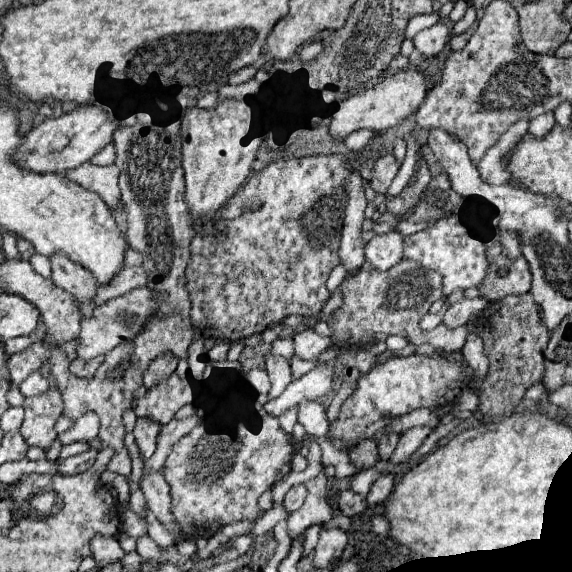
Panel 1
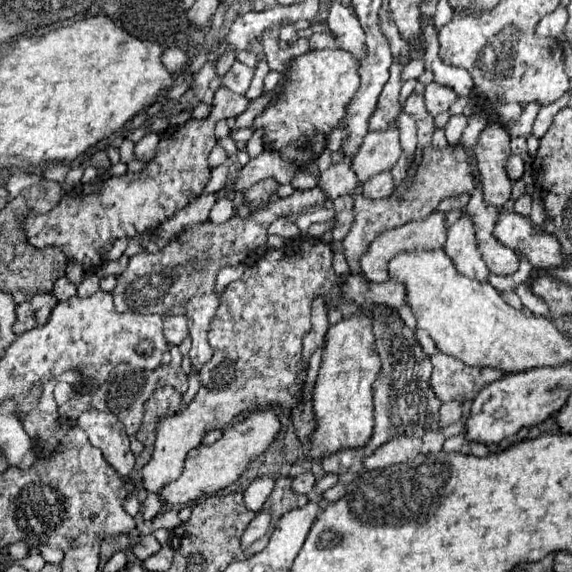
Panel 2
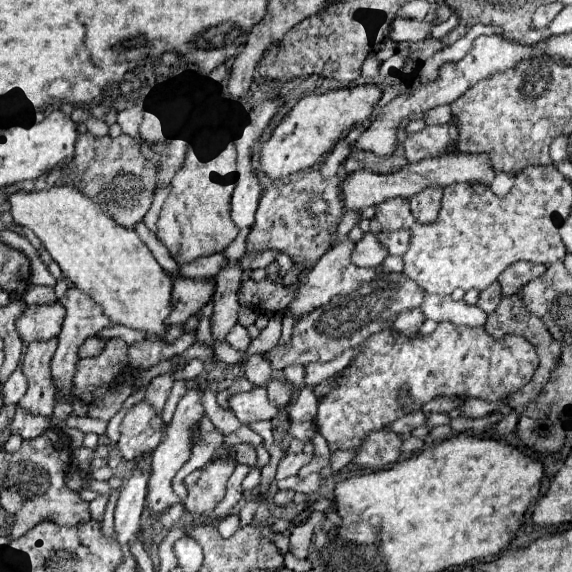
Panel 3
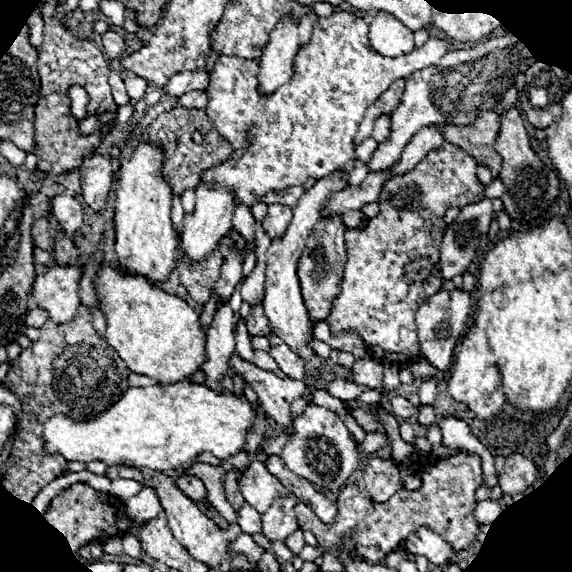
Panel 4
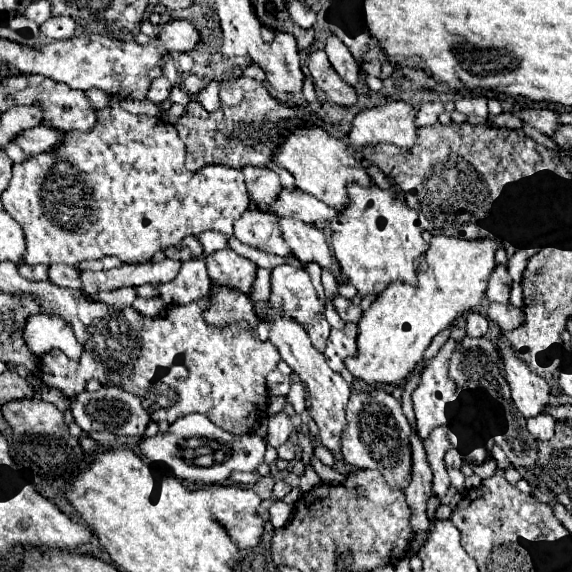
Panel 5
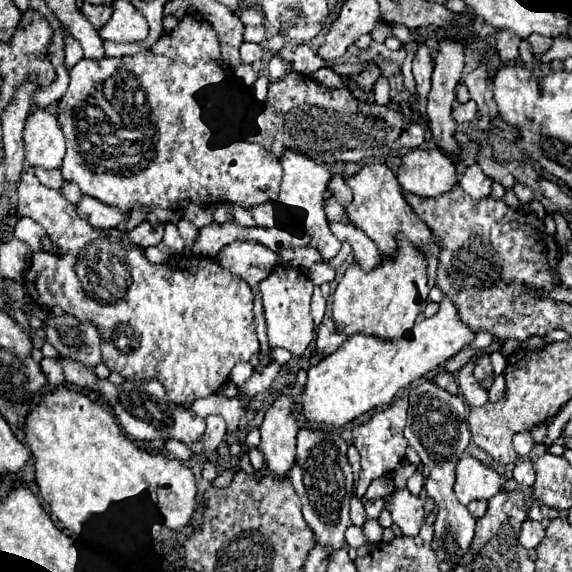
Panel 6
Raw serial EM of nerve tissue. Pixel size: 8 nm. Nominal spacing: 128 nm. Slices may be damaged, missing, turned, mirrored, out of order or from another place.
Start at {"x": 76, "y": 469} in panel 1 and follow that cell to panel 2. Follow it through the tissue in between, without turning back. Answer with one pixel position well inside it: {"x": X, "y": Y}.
{"x": 438, "y": 98}

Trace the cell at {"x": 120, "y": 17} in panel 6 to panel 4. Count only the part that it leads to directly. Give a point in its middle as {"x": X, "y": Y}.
{"x": 410, "y": 5}

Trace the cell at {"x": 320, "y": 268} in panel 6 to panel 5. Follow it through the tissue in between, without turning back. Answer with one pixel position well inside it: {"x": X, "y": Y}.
{"x": 314, "y": 273}

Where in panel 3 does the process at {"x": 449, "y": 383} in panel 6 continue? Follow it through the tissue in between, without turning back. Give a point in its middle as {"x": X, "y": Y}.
{"x": 93, "y": 347}

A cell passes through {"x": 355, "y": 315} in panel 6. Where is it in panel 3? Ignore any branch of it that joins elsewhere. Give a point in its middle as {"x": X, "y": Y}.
{"x": 195, "y": 223}

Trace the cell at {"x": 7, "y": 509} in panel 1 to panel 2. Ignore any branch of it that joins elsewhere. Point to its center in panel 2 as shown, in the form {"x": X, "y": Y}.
{"x": 552, "y": 24}

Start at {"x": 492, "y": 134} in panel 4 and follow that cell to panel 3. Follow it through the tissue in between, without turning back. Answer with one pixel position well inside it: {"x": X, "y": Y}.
{"x": 512, "y": 317}

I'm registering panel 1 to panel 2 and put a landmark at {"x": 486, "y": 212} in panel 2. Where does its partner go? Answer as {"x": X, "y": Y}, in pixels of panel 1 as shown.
{"x": 55, "y": 342}

